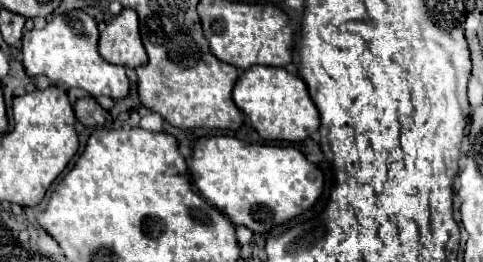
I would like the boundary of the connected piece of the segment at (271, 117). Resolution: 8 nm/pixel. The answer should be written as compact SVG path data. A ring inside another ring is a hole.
M252 66L244 70L234 86L234 102L248 116L252 128L264 140L302 142L320 128L318 110L310 100L304 80L300 76L290 74L284 68Z

